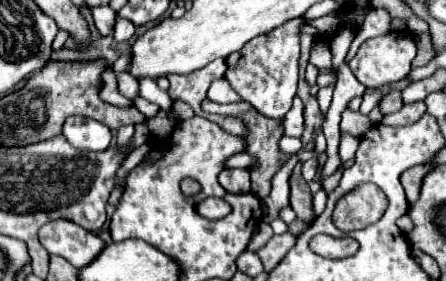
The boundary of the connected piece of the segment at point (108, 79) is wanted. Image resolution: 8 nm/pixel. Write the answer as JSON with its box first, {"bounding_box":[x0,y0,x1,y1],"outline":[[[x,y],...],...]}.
{"bounding_box":[99,74,133,107],"outline":[[[103,74],[102,80],[106,84],[99,93],[100,98],[103,101],[119,107],[133,106],[133,103],[130,99],[127,99],[118,92],[117,85],[114,85],[116,83],[116,76],[114,74],[111,74],[111,76],[104,76]]]}

